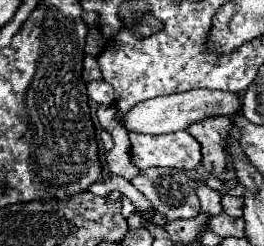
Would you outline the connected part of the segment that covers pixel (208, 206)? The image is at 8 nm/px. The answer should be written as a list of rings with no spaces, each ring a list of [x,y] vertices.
[[[196,179],[196,195],[200,197],[202,203],[202,211],[210,213],[210,215],[218,215],[222,213],[222,205],[220,205],[220,193],[210,189],[202,179]]]

